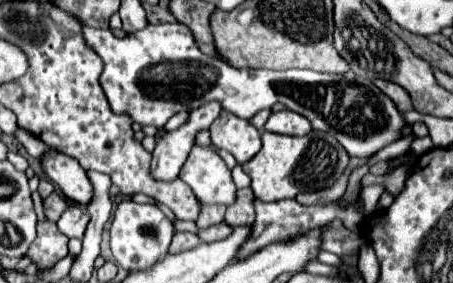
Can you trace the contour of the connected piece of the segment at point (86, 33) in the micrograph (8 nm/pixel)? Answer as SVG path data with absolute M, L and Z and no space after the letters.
M149 24L147 28L133 32L125 38L117 38L111 34L111 30L99 30L83 26L83 38L85 44L95 50L95 54L103 60L103 72L101 72L101 88L109 100L109 106L115 114L127 114L133 122L141 126L155 126L161 128L165 122L181 112L181 110L195 110L201 104L209 100L219 100L221 106L229 112L233 112L239 118L253 118L259 110L269 110L277 102L285 108L309 118L311 126L321 132L331 132L331 136L337 136L339 144L345 146L347 154L351 158L371 158L385 146L397 142L403 138L403 128L407 128L407 122L403 118L403 112L395 108L395 102L383 94L373 82L359 80L353 72L347 74L319 74L313 70L239 70L233 68L217 58L205 56L199 46L195 44L195 36L191 36L191 30L185 24Z

